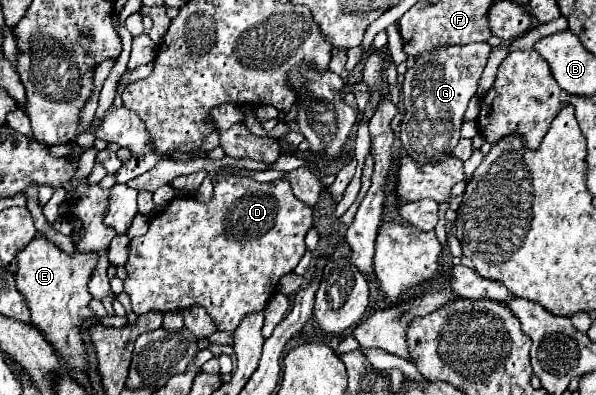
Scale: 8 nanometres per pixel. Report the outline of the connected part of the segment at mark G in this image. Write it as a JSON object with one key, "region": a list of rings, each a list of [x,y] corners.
{"region":[[[469,43],[469,45],[449,45],[449,47],[441,47],[433,53],[425,53],[421,55],[415,65],[411,69],[407,69],[405,73],[405,81],[401,85],[401,103],[405,109],[403,121],[401,121],[401,143],[403,149],[407,151],[407,155],[421,163],[439,163],[447,157],[447,151],[453,151],[455,145],[461,139],[461,123],[463,123],[463,115],[467,111],[467,103],[469,99],[477,93],[477,83],[479,77],[483,73],[483,67],[487,63],[487,57],[491,53],[489,43]]]}

